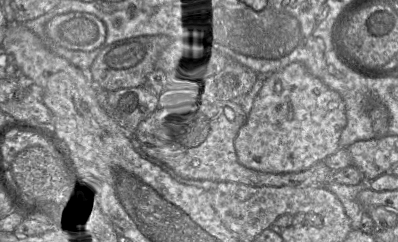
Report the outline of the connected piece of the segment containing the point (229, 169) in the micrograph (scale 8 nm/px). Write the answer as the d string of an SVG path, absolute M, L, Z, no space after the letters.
M232 98L186 99L177 104L161 104L139 123L137 138L148 155L158 159L184 179L271 187L325 187L334 181L335 171L323 161L296 173L266 173L241 165L235 152L234 139L245 120L246 114L241 104Z

